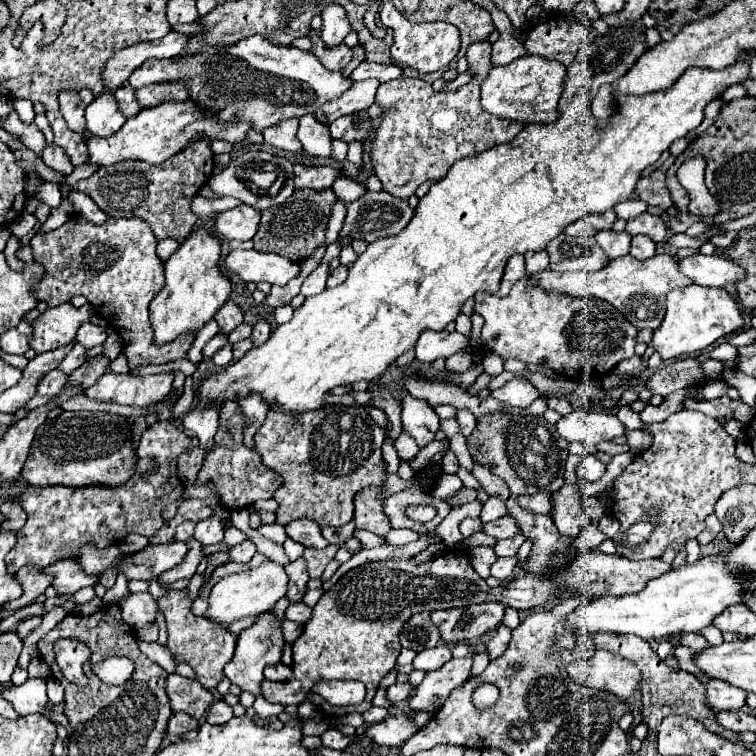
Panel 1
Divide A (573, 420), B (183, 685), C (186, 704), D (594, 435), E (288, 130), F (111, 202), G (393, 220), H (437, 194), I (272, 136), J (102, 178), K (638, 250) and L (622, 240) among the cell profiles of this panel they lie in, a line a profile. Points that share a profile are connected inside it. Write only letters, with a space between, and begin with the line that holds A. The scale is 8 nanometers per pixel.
A D
B C
E I
F J
G
H
K
L

